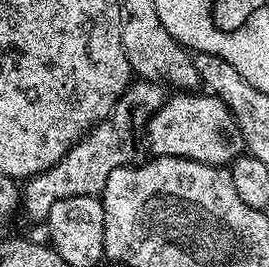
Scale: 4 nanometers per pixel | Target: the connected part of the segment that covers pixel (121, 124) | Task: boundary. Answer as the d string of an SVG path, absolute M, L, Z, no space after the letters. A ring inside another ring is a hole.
M134 79L129 85L129 89L121 95L121 101L113 107L113 112L106 120L100 120L88 136L84 136L73 149L66 154L51 170L41 172L37 176L31 176L23 184L23 212L30 216L33 222L41 222L48 217L51 206L63 198L75 198L76 196L100 197L101 191L107 186L107 178L111 178L111 170L116 168L127 168L138 163L137 151L143 148L142 133L149 127L149 120L163 106L166 89L162 85L156 84L153 80Z

